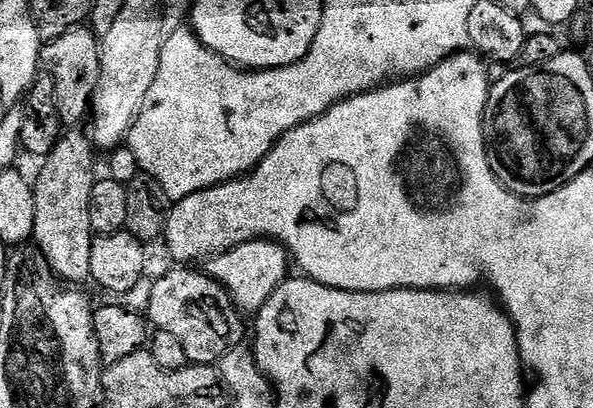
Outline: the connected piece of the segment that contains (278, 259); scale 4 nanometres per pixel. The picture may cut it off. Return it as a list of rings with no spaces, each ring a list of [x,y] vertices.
[[[253,238],[222,254],[216,254],[204,263],[204,273],[218,282],[230,294],[237,310],[245,316],[256,315],[271,300],[275,288],[290,277],[291,255],[280,242],[272,238]]]

